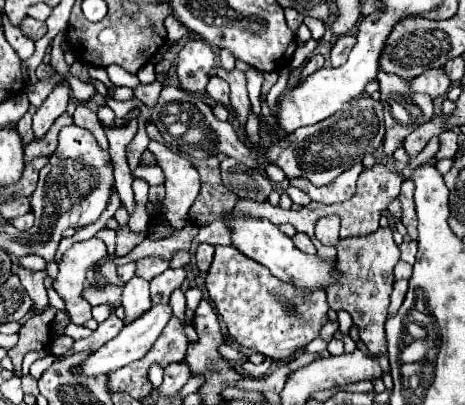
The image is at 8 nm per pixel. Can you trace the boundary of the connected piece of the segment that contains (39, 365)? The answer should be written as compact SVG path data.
M48 354L46 357L42 359L36 360L30 367L30 372L31 376L38 380L43 372L51 366L52 362L56 360L55 356L52 356L51 354Z

